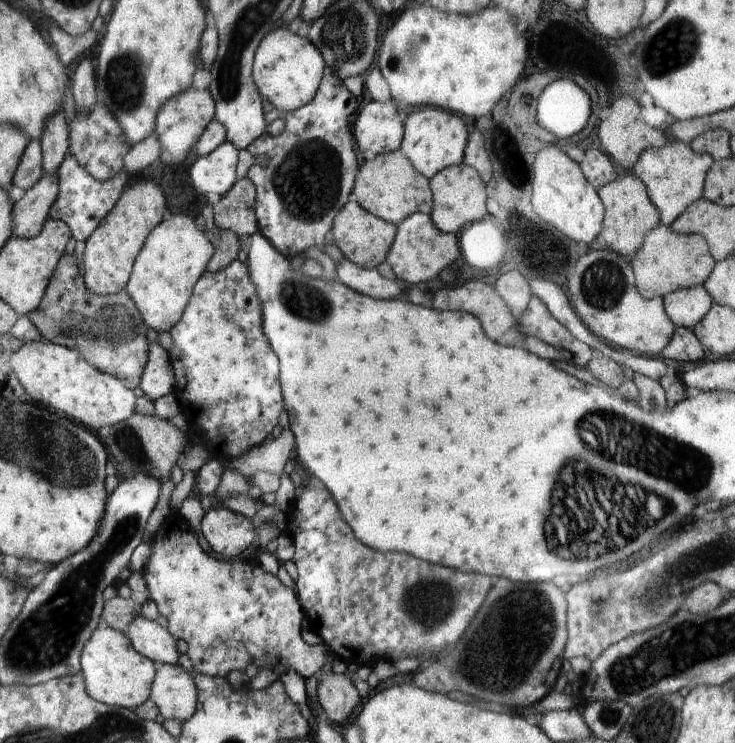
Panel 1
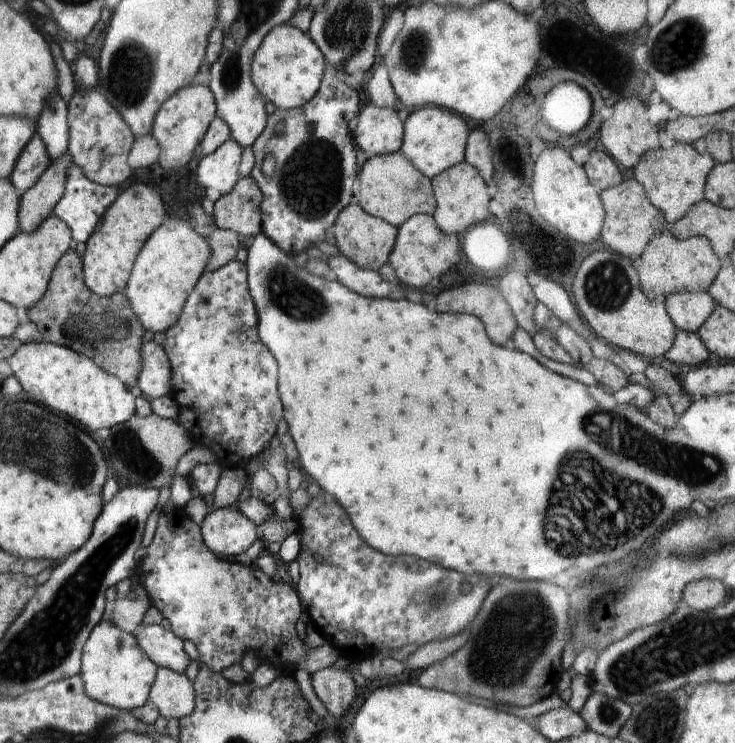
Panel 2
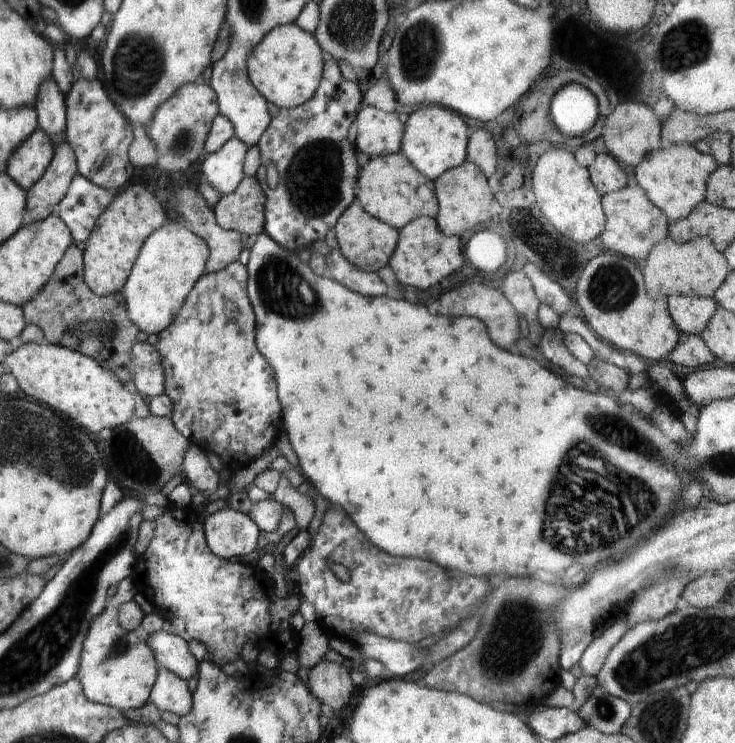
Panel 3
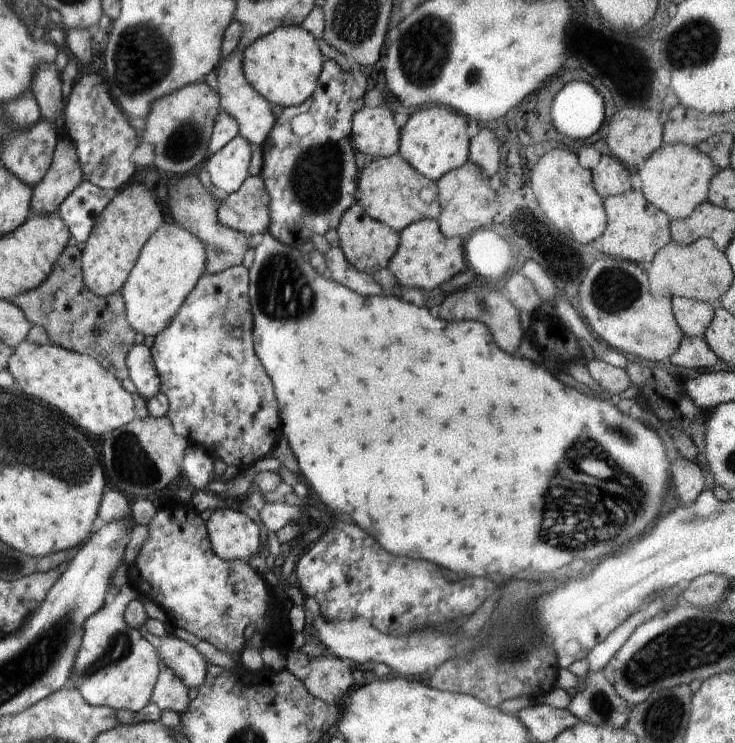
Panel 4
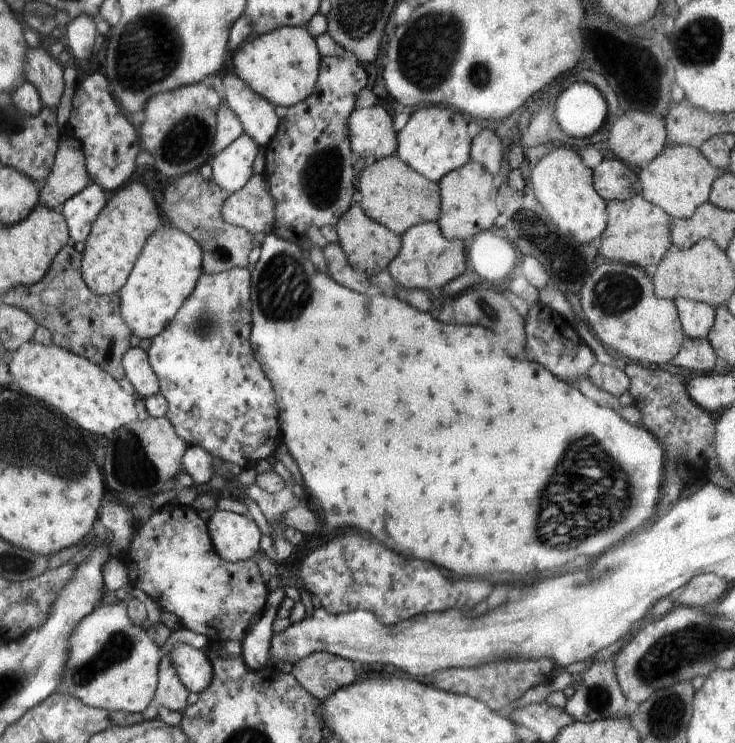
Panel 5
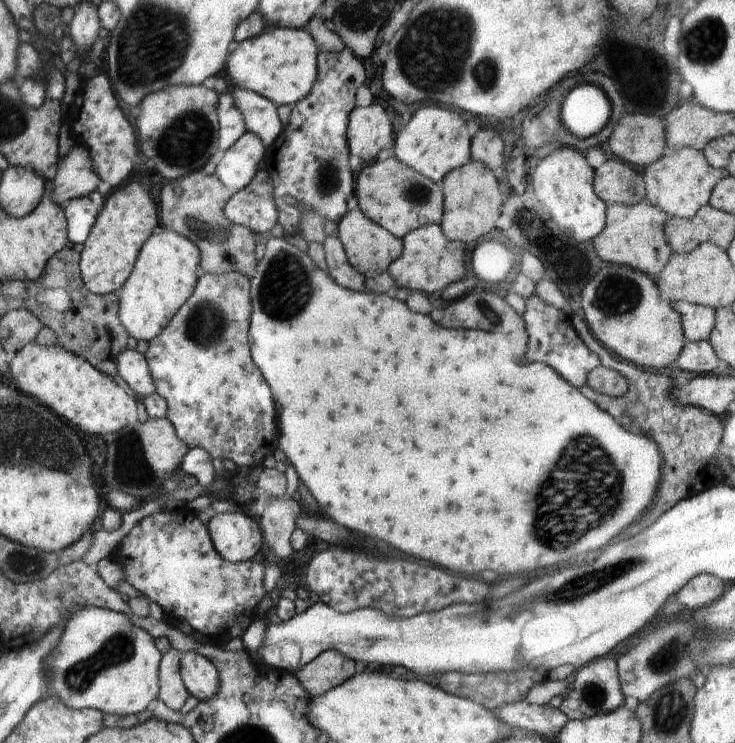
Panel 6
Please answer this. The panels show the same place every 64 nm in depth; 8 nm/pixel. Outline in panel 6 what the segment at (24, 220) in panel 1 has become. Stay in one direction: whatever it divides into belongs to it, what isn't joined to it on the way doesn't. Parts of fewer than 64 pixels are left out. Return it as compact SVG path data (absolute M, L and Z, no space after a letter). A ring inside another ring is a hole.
M78 141L66 156L62 156L55 178L52 178L48 186L52 189L55 202L65 206L70 200L92 194L100 181L98 174L92 170L89 152Z

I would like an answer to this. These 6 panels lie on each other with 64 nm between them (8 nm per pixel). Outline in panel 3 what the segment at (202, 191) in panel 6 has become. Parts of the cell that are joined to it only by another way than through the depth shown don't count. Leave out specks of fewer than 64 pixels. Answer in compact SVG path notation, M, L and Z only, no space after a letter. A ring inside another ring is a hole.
M186 186L182 190L176 192L176 202L174 210L182 216L182 225L188 227L206 242L209 248L209 257L205 264L205 272L213 273L222 270L228 264L239 260L240 252L242 252L241 235L238 231L222 228L215 219L214 209L206 204L202 194L196 190L196 186Z

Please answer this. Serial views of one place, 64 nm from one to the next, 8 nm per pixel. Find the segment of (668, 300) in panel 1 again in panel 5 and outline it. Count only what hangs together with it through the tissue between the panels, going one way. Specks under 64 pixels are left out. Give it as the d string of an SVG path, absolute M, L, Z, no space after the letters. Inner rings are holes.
M674 298L678 318L685 336L690 339L705 339L714 326L715 308L707 303L686 298Z

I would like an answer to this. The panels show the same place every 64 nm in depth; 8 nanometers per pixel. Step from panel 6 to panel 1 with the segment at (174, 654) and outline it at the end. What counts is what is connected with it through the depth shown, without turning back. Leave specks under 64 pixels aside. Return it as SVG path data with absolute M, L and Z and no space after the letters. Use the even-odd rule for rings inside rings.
M180 665L157 666L149 695L164 718L182 723L194 714L198 704L193 674Z

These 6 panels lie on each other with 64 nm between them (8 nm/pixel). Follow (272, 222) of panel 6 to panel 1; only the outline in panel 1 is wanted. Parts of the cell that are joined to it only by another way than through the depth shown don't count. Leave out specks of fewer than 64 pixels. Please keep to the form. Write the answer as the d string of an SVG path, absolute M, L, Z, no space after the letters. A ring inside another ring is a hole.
M248 177L238 178L232 188L222 195L218 203L213 206L214 222L220 231L231 230L234 234L252 236L259 232L255 217L256 189Z

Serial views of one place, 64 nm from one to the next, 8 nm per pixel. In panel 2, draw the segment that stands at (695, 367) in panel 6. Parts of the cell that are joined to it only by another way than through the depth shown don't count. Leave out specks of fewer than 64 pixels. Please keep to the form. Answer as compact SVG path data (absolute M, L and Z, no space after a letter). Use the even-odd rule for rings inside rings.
M677 329L672 348L664 357L672 362L698 366L698 364L704 364L708 356L710 351L696 333Z

